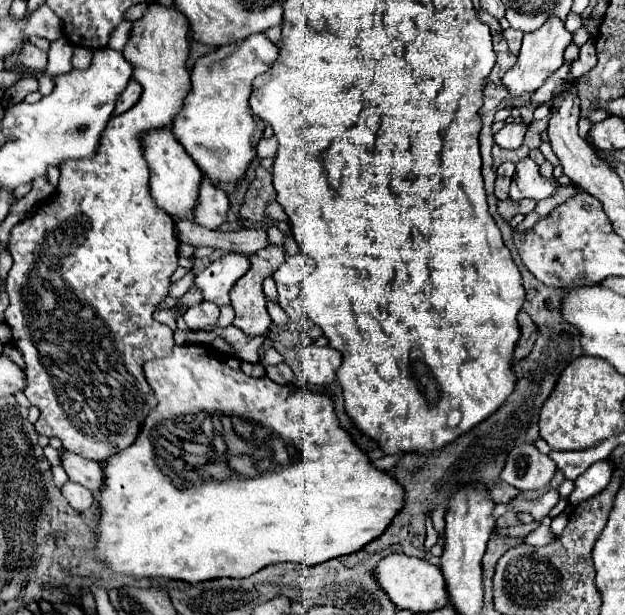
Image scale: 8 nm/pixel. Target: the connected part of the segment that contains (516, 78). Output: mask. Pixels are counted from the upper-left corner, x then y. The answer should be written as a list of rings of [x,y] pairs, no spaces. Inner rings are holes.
[[[549,17],[537,31],[525,33],[521,51],[517,55],[517,63],[503,77],[503,83],[507,85],[509,93],[519,97],[523,93],[537,91],[545,83],[545,79],[563,65],[563,53],[565,53],[567,45],[571,43],[571,39],[573,39],[573,35],[565,29],[563,21],[557,17]]]

